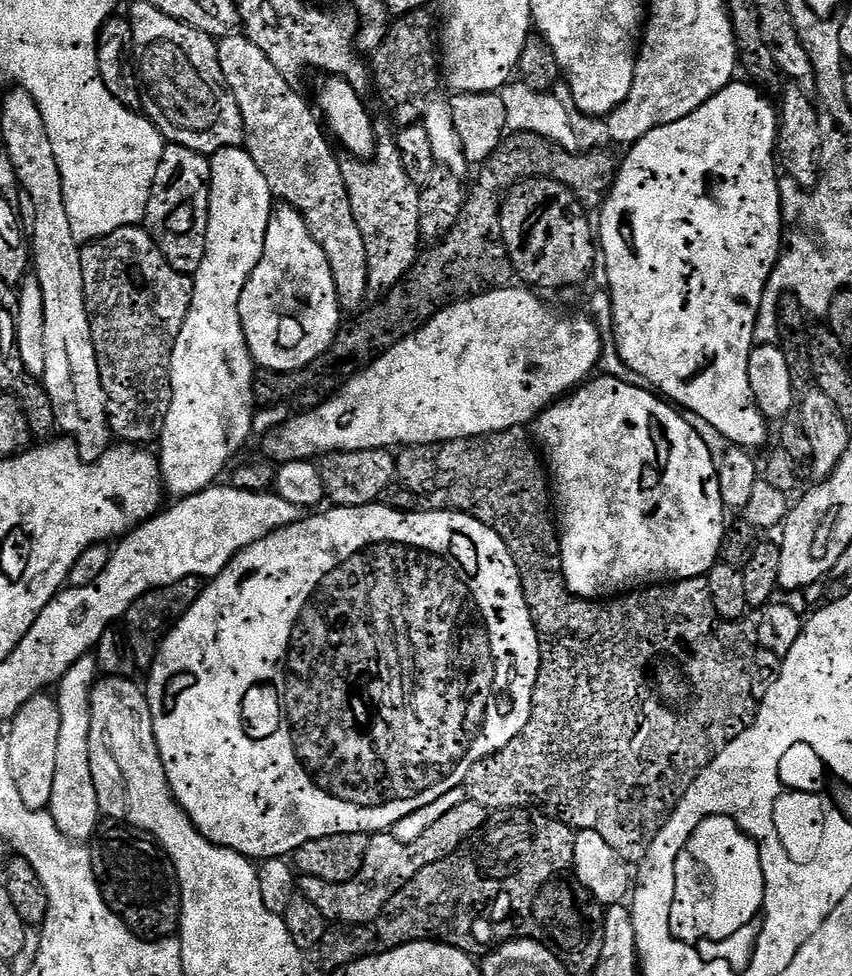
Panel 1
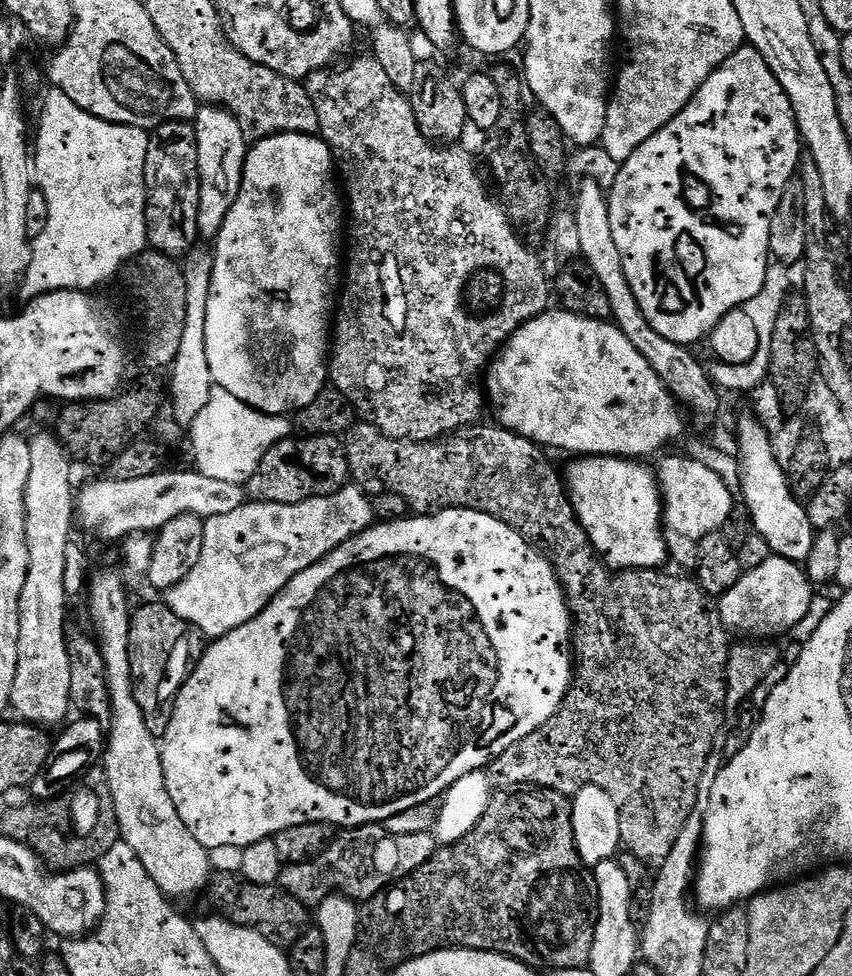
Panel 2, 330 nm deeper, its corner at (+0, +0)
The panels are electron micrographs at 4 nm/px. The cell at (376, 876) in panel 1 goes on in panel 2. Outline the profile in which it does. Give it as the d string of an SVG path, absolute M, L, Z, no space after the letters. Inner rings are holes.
M361 824L358 828L341 831L321 856L307 860L304 864L285 864L280 871L278 887L298 898L310 910L319 908L327 896L346 894L349 900L367 902L379 892L385 891L393 882L404 880L411 872L418 870L438 851L438 841L432 832L419 832L405 836L390 836L380 824Z

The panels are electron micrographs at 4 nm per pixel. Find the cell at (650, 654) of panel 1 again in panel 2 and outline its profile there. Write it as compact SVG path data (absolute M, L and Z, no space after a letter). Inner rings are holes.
M357 422L343 437L344 453L348 459L348 475L365 493L377 496L383 492L402 494L406 498L409 509L416 514L431 514L441 512L444 508L469 508L478 510L482 514L490 514L502 522L510 525L527 544L532 545L540 555L545 556L556 571L556 577L564 587L564 594L568 601L568 611L572 614L572 651L574 653L574 675L572 685L564 696L562 706L554 714L554 718L547 720L534 734L522 738L506 754L493 760L486 769L486 775L493 789L511 790L526 784L533 784L539 788L549 788L555 792L575 794L585 784L598 786L598 790L606 790L610 798L614 798L614 806L618 806L620 819L620 843L636 860L644 864L658 866L670 858L670 850L674 842L678 842L678 834L682 834L682 826L690 818L692 812L697 811L696 799L702 796L700 783L702 774L706 770L708 760L717 751L716 739L720 736L720 727L724 724L724 708L728 704L728 649L730 647L730 633L724 627L720 617L719 607L713 597L707 596L695 579L683 580L680 576L667 576L664 570L616 570L609 568L601 557L596 555L594 546L586 534L586 530L576 518L576 511L572 505L572 497L566 487L563 475L556 473L556 468L547 460L545 449L532 440L512 432L509 428L493 426L487 422L479 426L461 428L459 432L438 440L430 440L427 444L411 444L408 440L392 440L384 435L375 424Z

